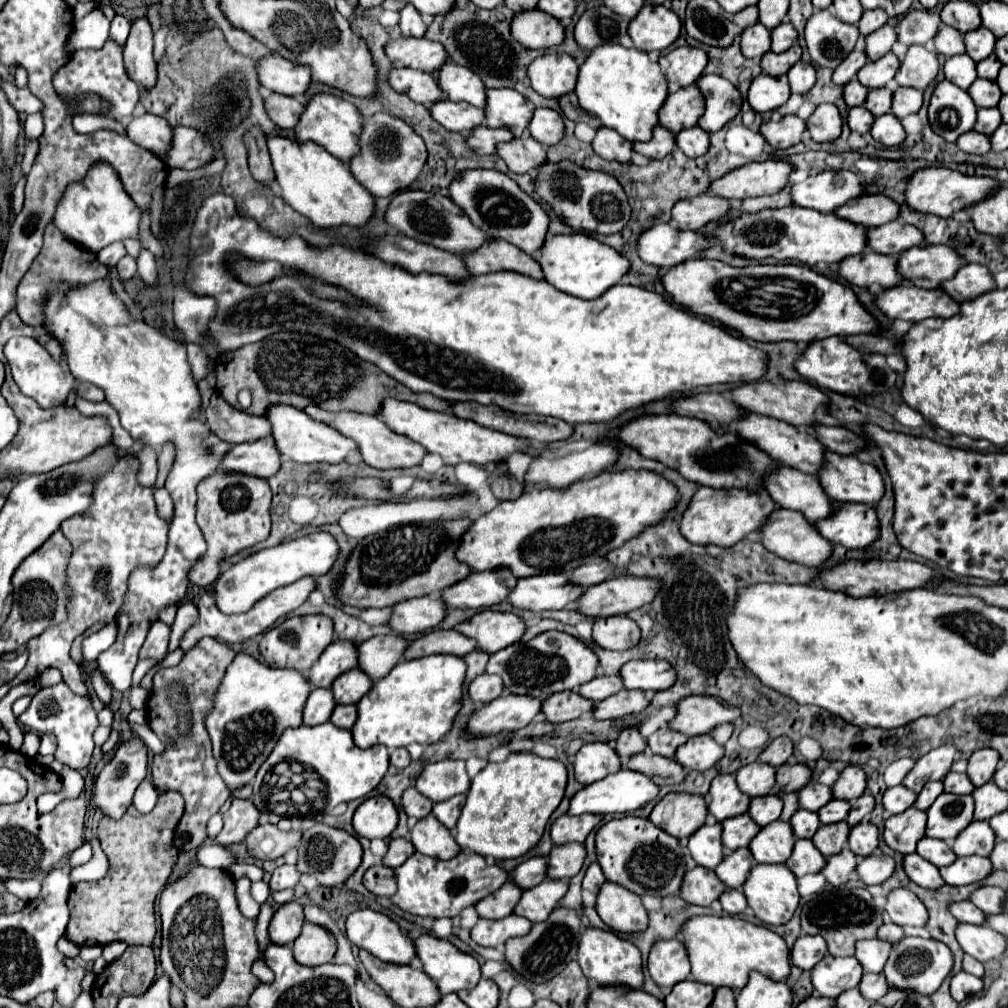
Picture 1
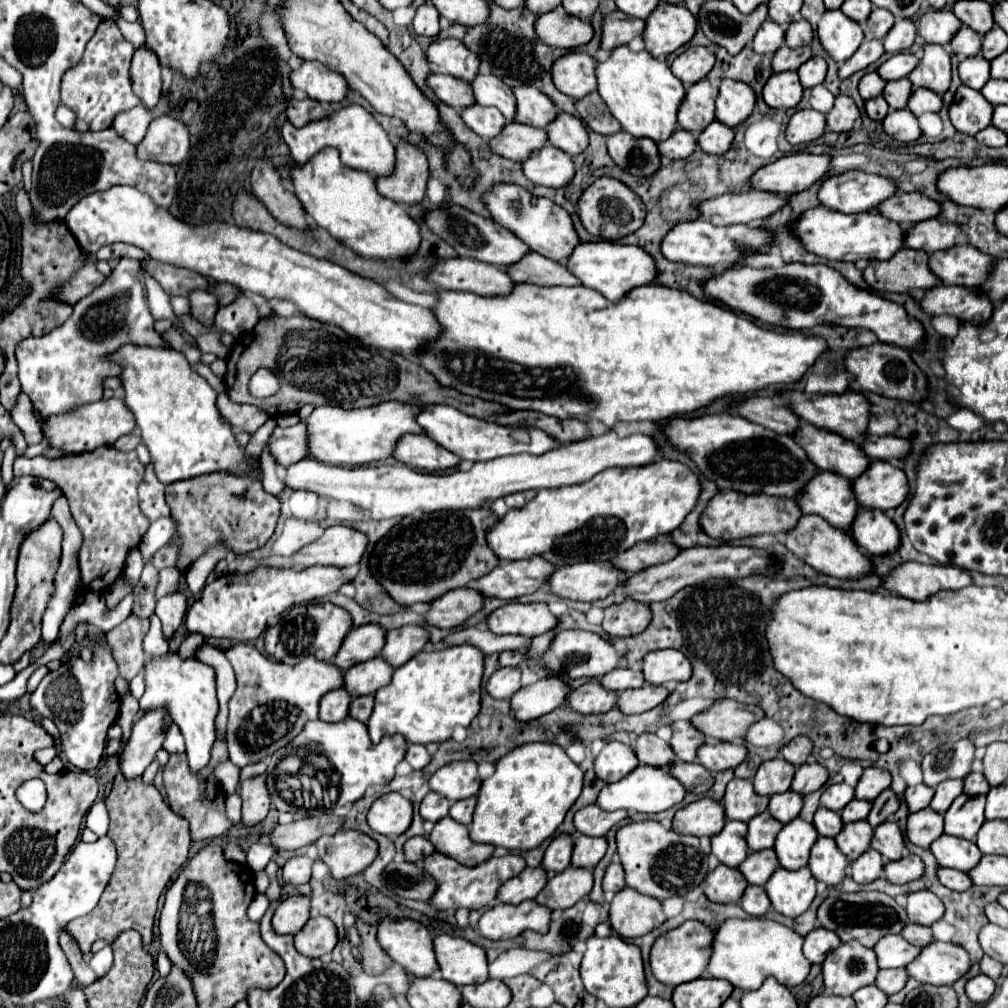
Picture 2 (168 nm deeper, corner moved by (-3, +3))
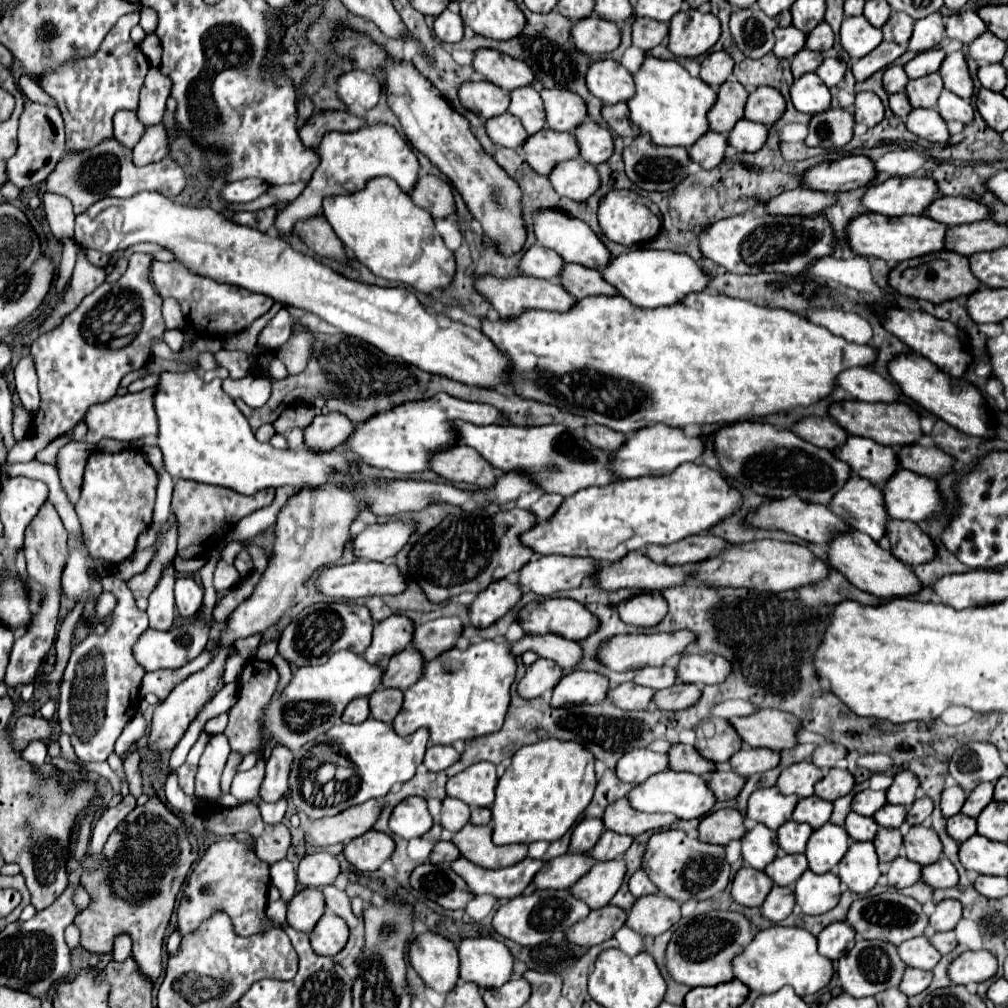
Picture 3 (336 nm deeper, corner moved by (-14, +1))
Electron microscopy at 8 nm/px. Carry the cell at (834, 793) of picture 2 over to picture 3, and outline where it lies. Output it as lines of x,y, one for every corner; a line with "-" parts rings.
867,788
853,796
851,810
861,816
871,816
871,814
875,814
875,810
879,810
879,806
885,806
885,804
887,804
885,792
875,792
875,790

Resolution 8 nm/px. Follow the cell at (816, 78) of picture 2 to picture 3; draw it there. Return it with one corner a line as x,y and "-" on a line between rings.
827,58
823,60
823,64
815,70
815,74
823,80
825,86
833,88
837,86
841,80
843,80
843,74
845,74
845,62
841,62
839,58

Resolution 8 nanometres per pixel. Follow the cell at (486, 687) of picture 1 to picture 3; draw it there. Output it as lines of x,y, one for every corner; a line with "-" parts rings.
539,658
527,668
525,676
517,682
517,694
525,700
537,698
547,690
551,690
559,678
561,678
561,668
551,660

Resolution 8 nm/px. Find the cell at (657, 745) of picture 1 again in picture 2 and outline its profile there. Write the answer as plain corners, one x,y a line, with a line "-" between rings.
672,722
672,740
670,746
680,762
694,762
698,748
706,742
706,736
692,726
692,722

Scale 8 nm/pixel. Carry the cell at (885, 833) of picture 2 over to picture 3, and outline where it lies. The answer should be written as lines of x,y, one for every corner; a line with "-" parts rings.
925,824
909,828
909,832
903,836
903,848
905,856
921,866
935,862
941,854
941,842
937,834

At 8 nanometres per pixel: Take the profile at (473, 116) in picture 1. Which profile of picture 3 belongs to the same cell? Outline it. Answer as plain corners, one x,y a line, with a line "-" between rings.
499,114
495,118
489,118
485,122
487,126
487,136
497,142
499,146
505,146
505,148
513,148
517,150
523,140
527,138
527,132
523,130
519,118
515,118
513,114

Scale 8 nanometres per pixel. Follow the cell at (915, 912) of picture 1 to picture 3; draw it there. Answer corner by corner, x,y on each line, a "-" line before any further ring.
947,898
935,906
935,912
929,916
929,930
945,932
953,930
961,918
961,902

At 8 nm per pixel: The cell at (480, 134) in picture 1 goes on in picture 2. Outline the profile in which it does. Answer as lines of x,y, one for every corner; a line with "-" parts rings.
508,122
504,126
504,132
490,140
490,148
492,152
508,160
524,162
534,150
544,148
546,142
548,142
546,130
532,128
532,126
518,124
518,122

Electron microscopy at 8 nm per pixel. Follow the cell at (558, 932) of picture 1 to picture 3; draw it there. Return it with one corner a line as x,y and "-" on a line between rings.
603,906
597,910
591,910
589,916
571,928
565,930
565,940
569,944
579,946
593,946
609,940
615,930
619,930
627,920
627,912
617,906

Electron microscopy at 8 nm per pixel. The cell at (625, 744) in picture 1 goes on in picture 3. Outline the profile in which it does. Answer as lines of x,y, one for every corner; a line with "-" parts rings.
673,744
667,752
669,756
669,768
677,772
693,772
697,776
705,776
715,768
713,762
707,762
705,758
699,758
699,752
695,752
693,746
685,744

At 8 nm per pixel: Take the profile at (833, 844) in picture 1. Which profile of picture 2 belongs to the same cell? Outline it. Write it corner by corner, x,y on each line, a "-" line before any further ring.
864,820
864,822
846,824
846,826
842,828
842,832
836,836
838,848
840,848
850,860
856,860
856,858
860,858
864,852
870,850
872,832
874,832
874,828
872,828
866,820

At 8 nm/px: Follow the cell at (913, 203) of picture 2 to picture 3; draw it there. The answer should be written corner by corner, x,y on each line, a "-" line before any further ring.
939,196
935,198
923,212
927,218
953,226
953,224
971,224
979,220
987,220
987,206
955,196

